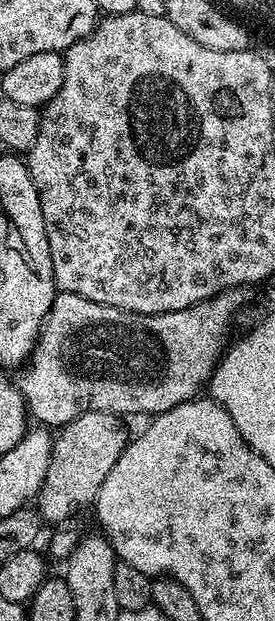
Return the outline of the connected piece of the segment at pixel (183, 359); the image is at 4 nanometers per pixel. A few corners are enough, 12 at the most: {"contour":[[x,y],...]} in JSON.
{"contour":[[253,289],[127,312],[60,292],[18,387],[33,421],[197,399]]}

